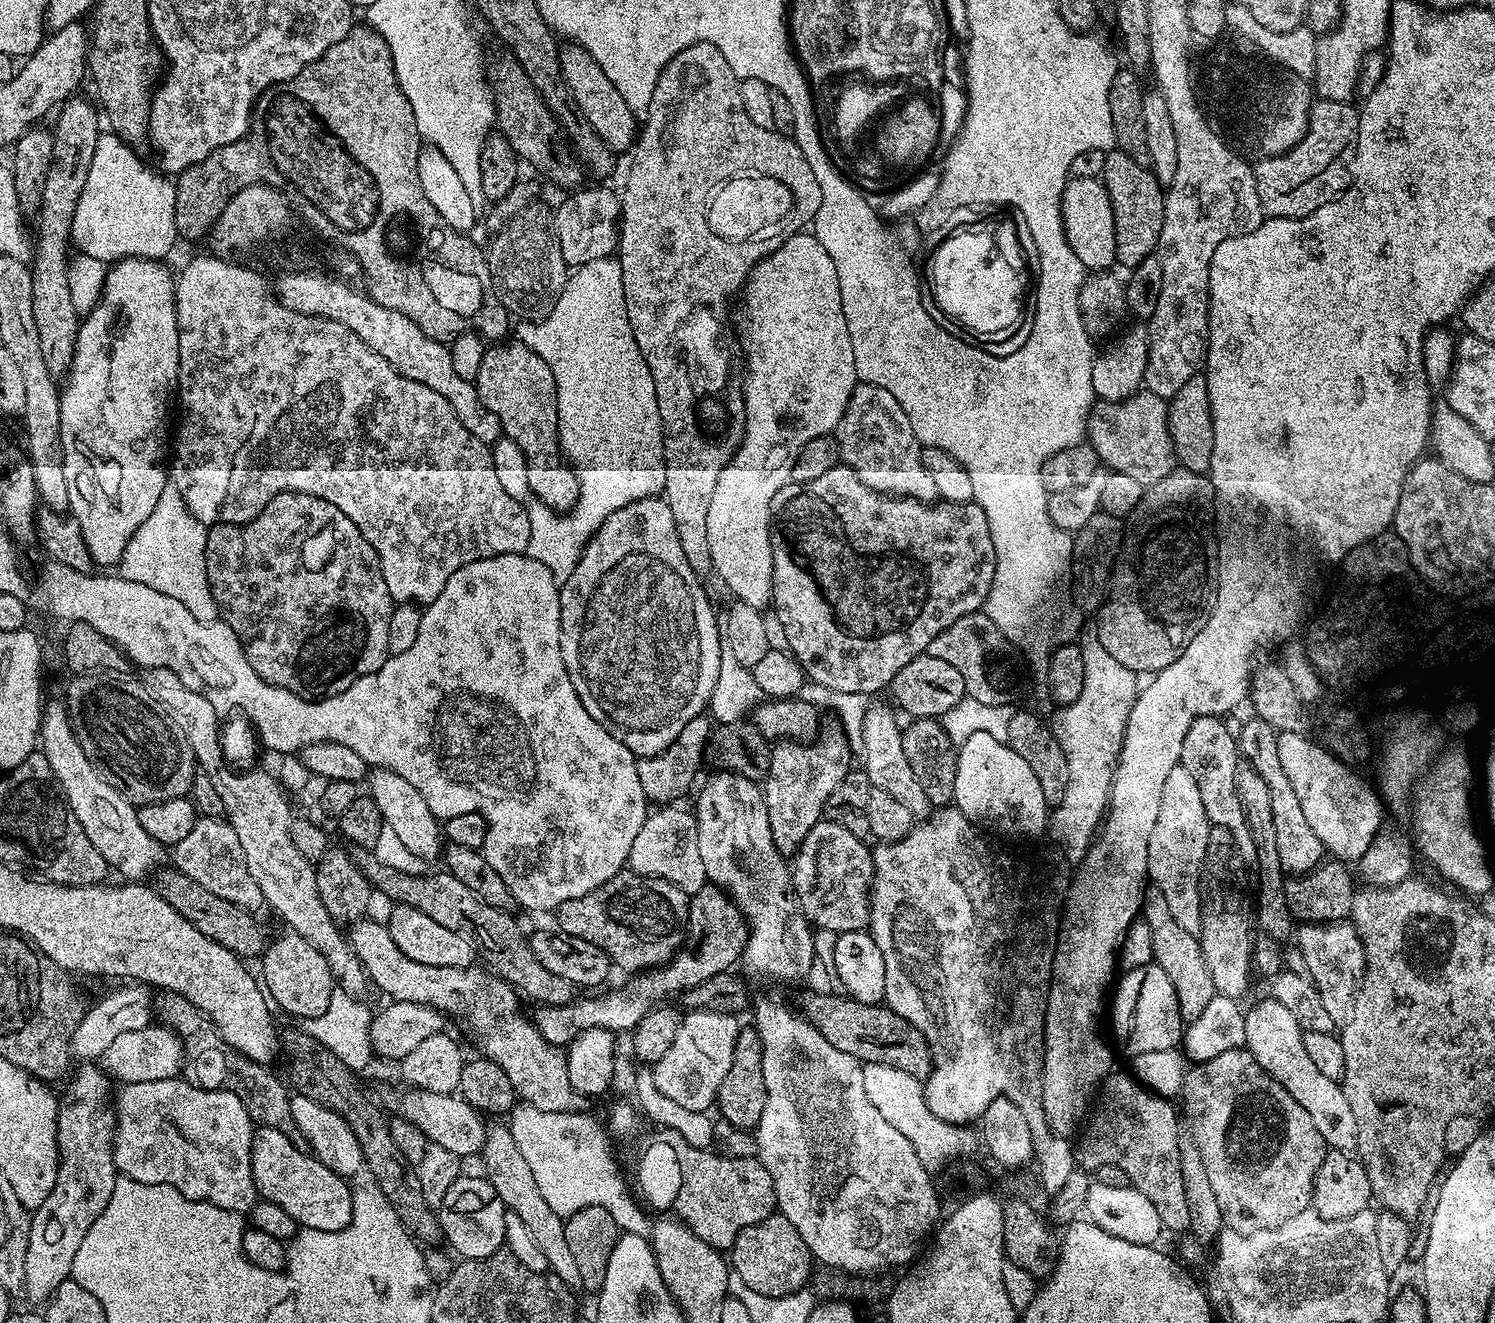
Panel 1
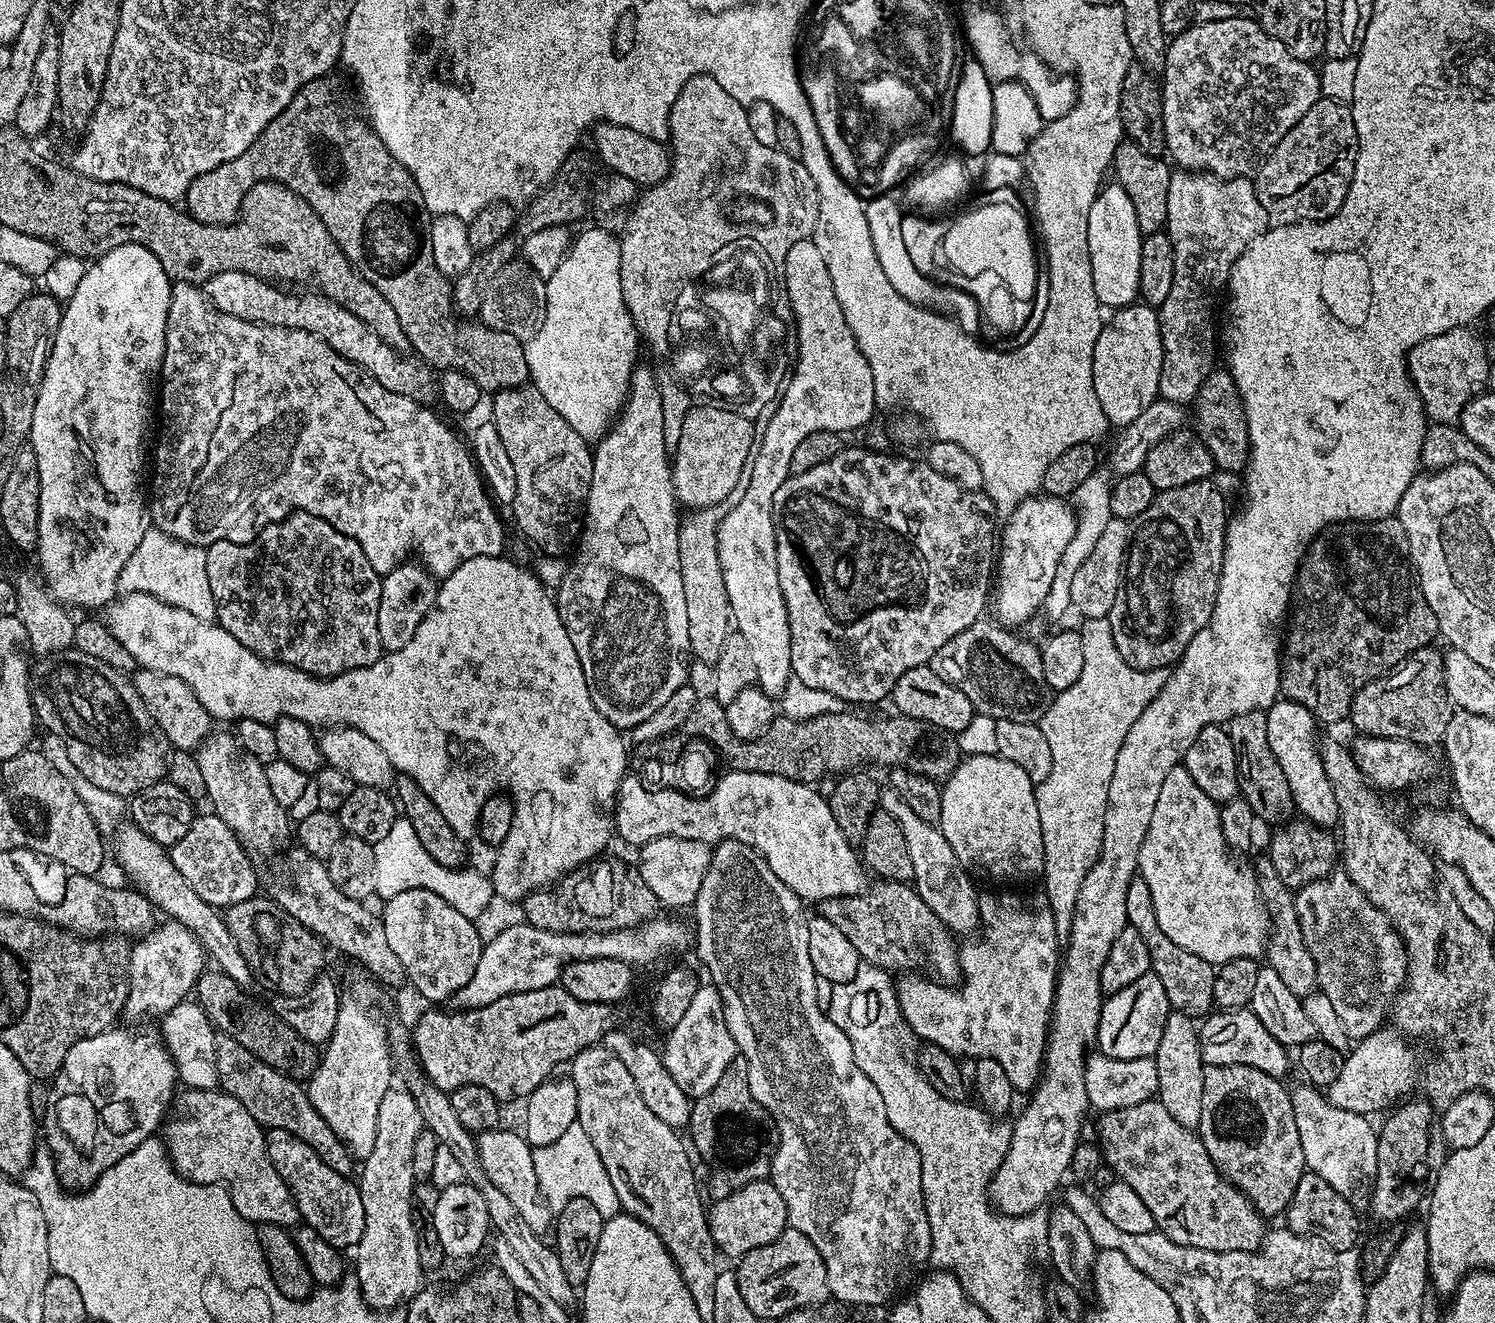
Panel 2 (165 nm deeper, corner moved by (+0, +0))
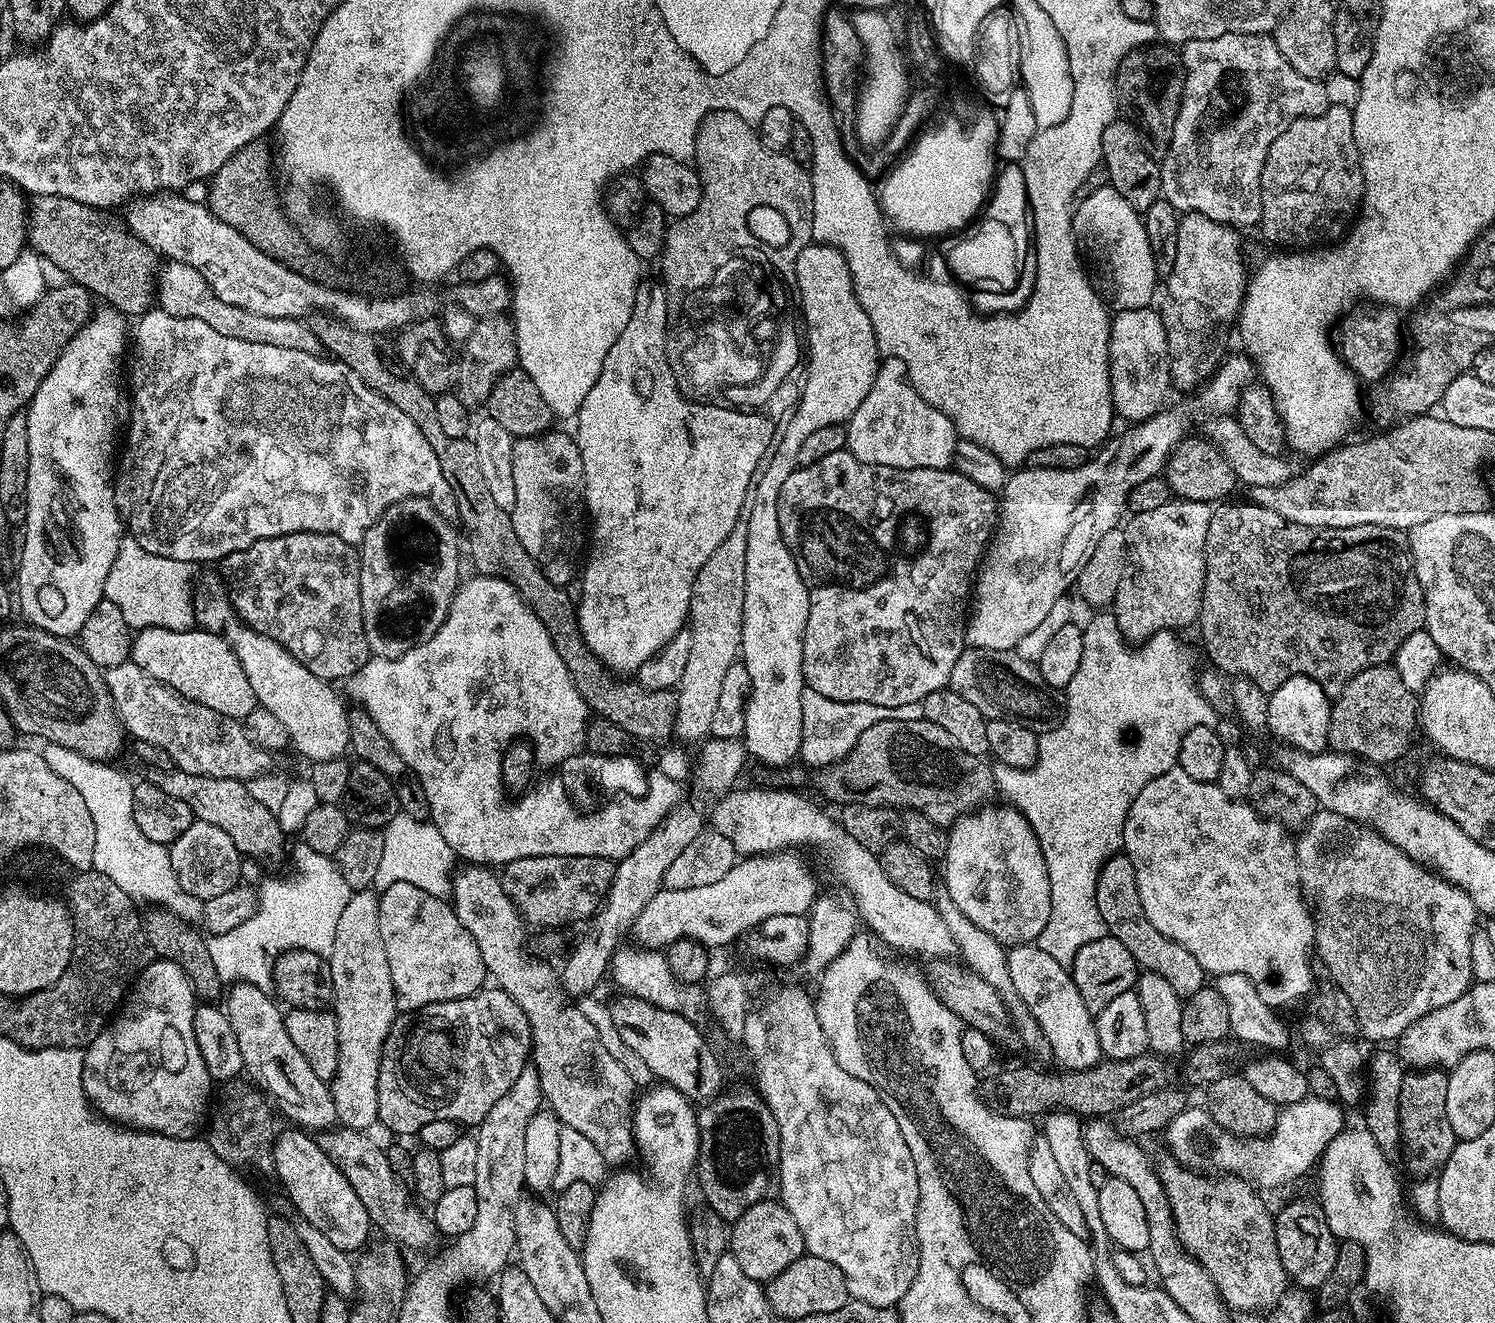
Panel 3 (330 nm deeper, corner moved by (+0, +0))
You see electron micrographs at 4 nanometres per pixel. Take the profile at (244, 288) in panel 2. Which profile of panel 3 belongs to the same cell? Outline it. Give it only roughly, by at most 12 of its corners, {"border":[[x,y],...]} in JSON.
{"border":[[168,262],[154,300],[226,338],[321,355],[311,323],[230,306],[194,270]]}

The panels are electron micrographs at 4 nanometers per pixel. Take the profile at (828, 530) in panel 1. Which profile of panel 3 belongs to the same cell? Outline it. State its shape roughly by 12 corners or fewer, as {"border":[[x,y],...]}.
{"border":[[845,450],[782,482],[806,687],[945,691],[997,497]]}

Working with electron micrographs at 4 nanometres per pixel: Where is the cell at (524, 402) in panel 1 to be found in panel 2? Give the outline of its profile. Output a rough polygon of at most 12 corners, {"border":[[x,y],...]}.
{"border":[[531,386],[490,422],[514,465],[510,512],[546,556],[579,541],[589,441]]}

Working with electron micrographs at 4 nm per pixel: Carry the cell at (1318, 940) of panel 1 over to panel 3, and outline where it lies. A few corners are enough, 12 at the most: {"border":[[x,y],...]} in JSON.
{"border":[[1366,824],[1296,840],[1359,1035],[1471,988],[1476,904]]}

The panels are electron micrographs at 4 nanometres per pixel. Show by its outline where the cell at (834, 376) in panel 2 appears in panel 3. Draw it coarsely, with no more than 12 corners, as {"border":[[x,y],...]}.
{"border":[[837,248],[796,259],[806,371],[746,512],[742,743],[802,746],[810,598],[776,503],[798,446],[847,425],[882,359]]}

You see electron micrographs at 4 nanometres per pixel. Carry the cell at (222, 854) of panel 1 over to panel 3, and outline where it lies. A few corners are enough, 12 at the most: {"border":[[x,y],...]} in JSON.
{"border":[[193,819],[168,853],[201,902],[241,883],[226,830]]}

